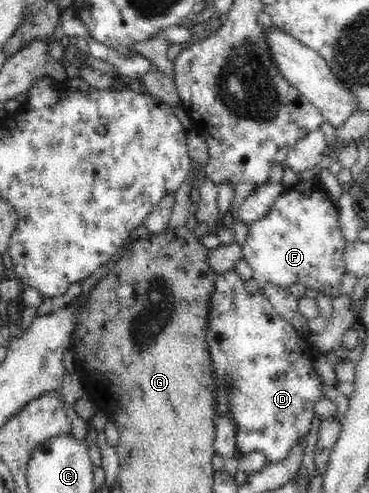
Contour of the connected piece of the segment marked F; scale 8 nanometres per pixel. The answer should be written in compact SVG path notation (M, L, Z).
M302 177L297 184L278 196L262 218L248 225L247 237L243 244L243 258L250 265L251 274L259 284L268 282L287 289L291 284L300 283L318 294L336 298L340 295L339 286L346 274L342 254L348 244L338 225L336 202L328 197L324 189L317 183Z

